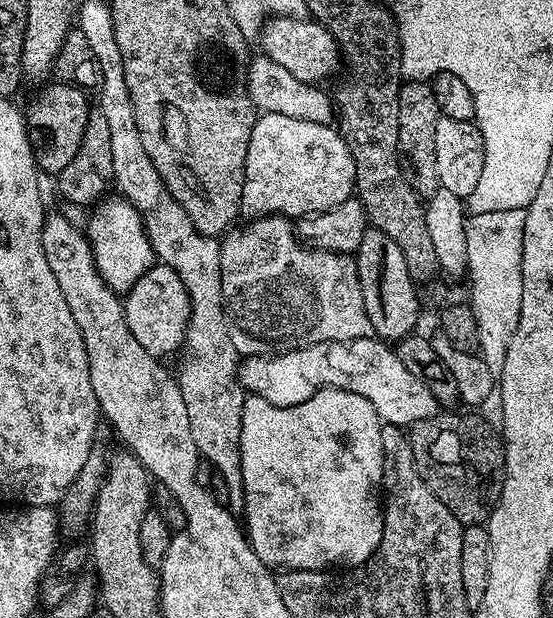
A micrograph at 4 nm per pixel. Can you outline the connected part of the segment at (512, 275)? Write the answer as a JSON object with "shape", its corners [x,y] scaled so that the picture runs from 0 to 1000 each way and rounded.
{"shape":[[[926,337],[911,341],[881,341],[850,346],[841,356],[846,453],[852,451],[852,482],[848,492],[866,537],[866,574],[881,587],[884,599],[904,604],[910,597],[924,547],[939,526],[946,481],[946,377],[951,374],[951,338]]]}

